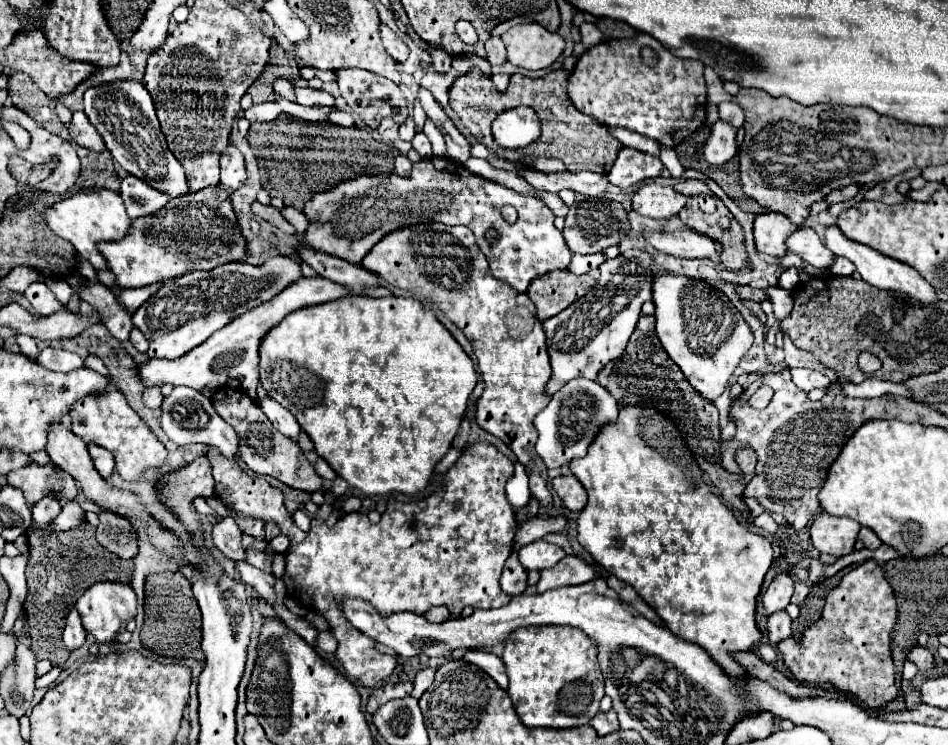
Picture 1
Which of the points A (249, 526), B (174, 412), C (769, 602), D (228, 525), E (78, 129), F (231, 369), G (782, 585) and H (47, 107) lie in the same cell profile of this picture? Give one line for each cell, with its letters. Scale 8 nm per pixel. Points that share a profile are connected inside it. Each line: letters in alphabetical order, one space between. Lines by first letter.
A
B
C G
D
E
F
H

